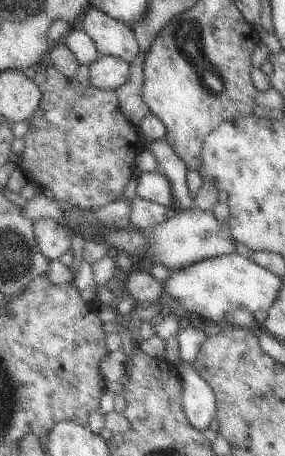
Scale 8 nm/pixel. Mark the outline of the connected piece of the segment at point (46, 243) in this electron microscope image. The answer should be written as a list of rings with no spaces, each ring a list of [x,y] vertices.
[[[52,218],[35,222],[33,233],[42,255],[49,260],[60,259],[70,249],[70,239],[74,236],[70,229]]]

